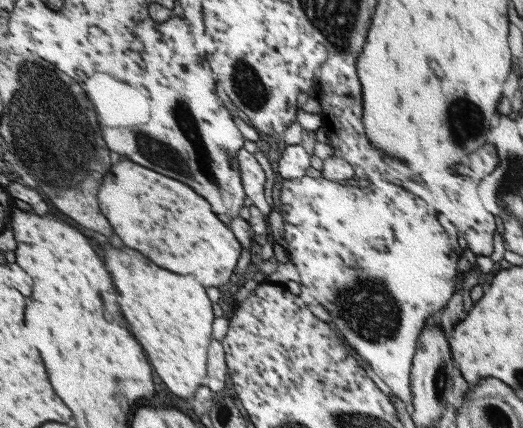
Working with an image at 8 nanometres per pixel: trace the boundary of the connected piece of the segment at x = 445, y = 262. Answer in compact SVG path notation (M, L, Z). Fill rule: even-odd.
M304 175L302 178L293 178L288 180L283 178L282 194L280 200L280 210L284 218L284 236L286 236L286 250L288 251L290 262L298 269L300 276L300 285L305 294L309 294L314 300L320 303L333 316L334 328L346 336L348 344L368 362L368 366L390 386L390 390L406 404L410 404L412 394L410 394L410 370L412 370L412 358L416 352L417 342L422 333L422 328L426 324L426 318L438 312L448 304L448 300L454 294L454 282L456 282L456 270L458 270L459 255L456 254L450 238L444 234L444 228L440 226L436 216L426 214L426 202L422 202L418 195L408 194L400 186L394 186L394 183L388 184L388 188L374 186L373 182L368 182L366 188L356 188L356 186L340 186L337 181L332 181L328 177L313 178Z

